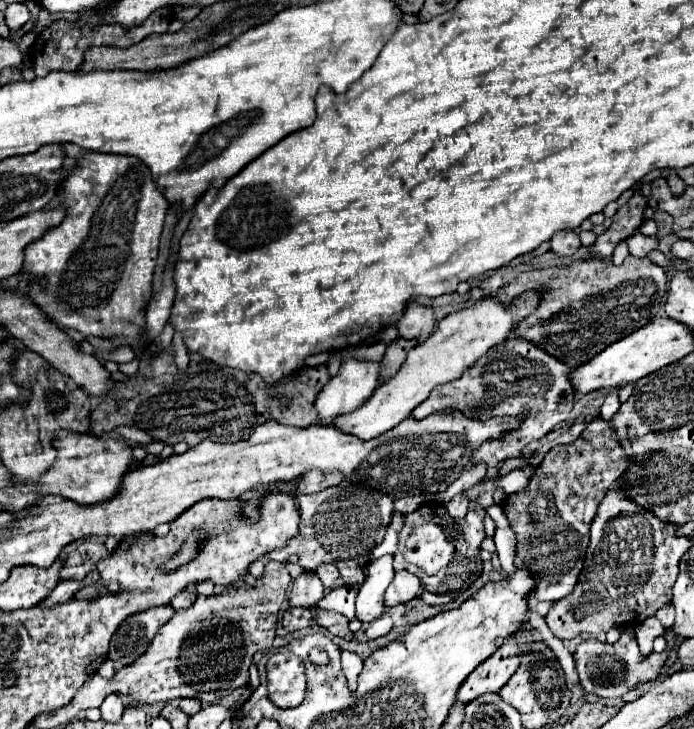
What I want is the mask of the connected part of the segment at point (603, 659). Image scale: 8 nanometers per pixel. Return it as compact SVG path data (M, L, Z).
M628 627L614 645L600 643L596 639L582 641L574 651L574 661L576 661L576 671L578 671L578 677L580 677L580 685L592 695L598 695L598 697L604 697L604 699L618 699L626 691L634 689L638 683L656 681L658 675L660 675L660 669L664 667L664 663L666 663L670 651L674 649L674 645L676 645L676 637L674 637L674 633L668 633L668 645L662 653L652 653L650 657L642 657L632 627Z

